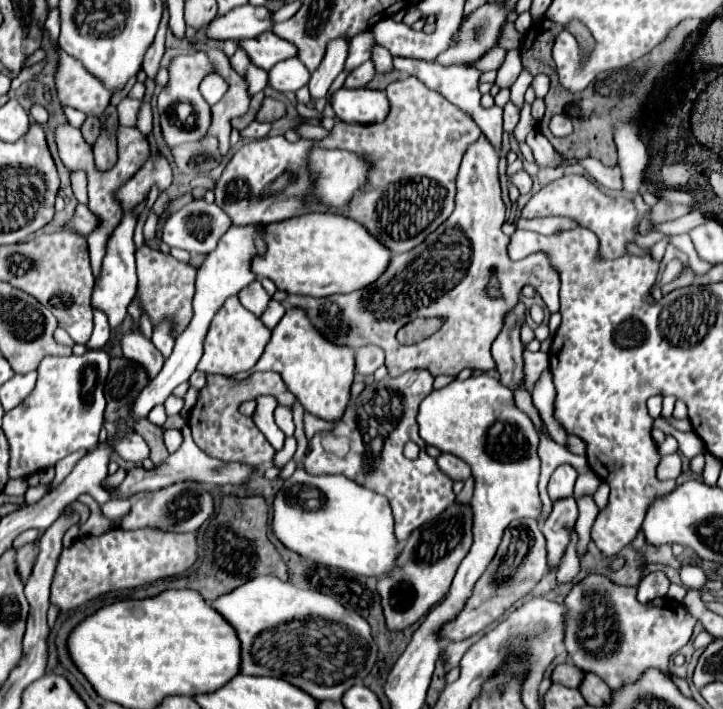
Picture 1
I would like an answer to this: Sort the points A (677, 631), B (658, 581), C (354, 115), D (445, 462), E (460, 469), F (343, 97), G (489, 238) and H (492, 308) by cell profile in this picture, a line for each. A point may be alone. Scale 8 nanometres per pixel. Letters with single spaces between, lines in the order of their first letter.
A
B
C F
D E
G H

